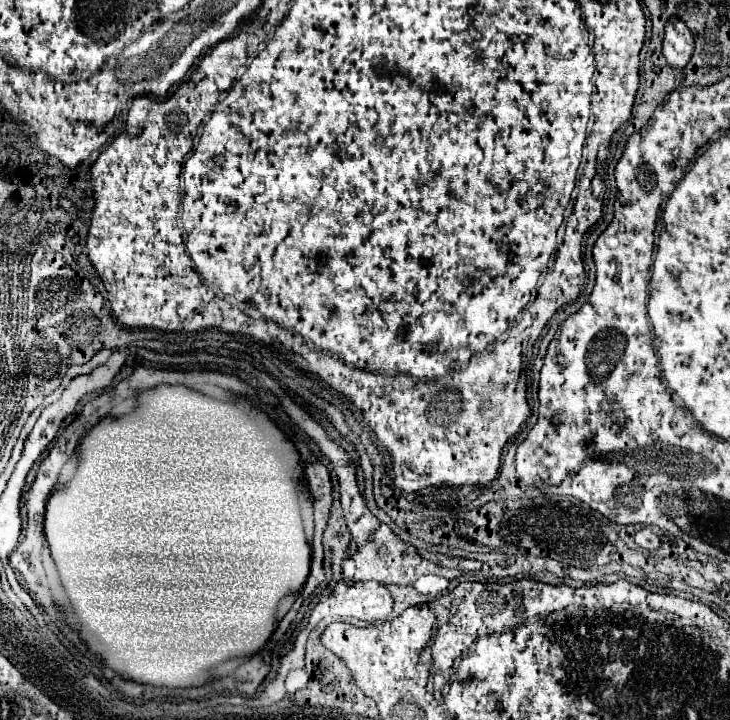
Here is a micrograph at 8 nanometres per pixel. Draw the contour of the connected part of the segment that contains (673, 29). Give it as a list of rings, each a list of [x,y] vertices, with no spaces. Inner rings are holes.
[[[671,18],[665,26],[663,38],[663,56],[667,58],[667,64],[683,70],[693,56],[693,48],[693,34],[685,26],[685,22],[681,22],[679,18]]]

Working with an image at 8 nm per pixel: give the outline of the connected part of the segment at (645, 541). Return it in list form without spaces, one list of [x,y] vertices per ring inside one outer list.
[[[643,528],[635,534],[635,544],[643,550],[649,550],[649,552],[655,552],[659,546],[661,546],[661,538],[657,534],[651,532],[651,528]]]

